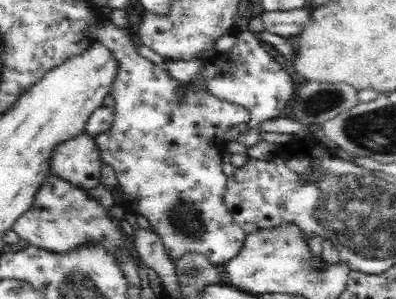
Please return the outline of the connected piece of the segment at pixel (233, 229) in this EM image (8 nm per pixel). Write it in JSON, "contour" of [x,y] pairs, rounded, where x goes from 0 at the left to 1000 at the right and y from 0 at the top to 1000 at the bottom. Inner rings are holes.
{"contour":[[[250,54],[235,80],[215,90],[215,114],[232,134],[247,134],[273,154],[298,194],[298,258],[288,268],[283,318],[290,331],[290,395],[283,425],[237,468],[253,495],[258,542],[280,552],[290,572],[303,632],[313,642],[308,689],[328,716],[354,716],[379,742],[379,763],[409,803],[414,836],[429,870],[460,870],[465,853],[513,853],[535,893],[571,883],[601,839],[611,836],[624,783],[586,729],[571,696],[571,612],[578,565],[561,525],[571,508],[568,445],[583,425],[626,411],[626,371],[606,355],[556,338],[505,304],[490,311],[482,288],[470,288],[467,321],[455,328],[444,304],[460,278],[379,211],[338,147],[336,114],[298,87],[275,57]]]}

